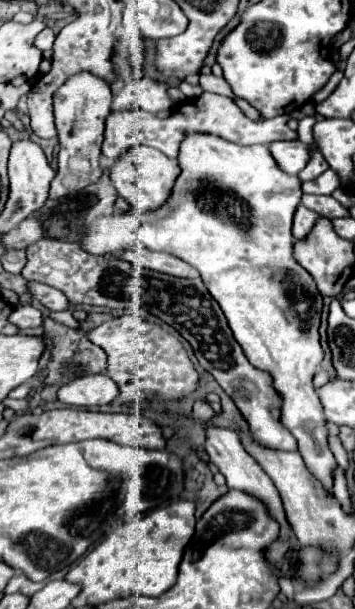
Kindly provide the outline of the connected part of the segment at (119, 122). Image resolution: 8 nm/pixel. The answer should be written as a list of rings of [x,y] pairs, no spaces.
[[[204,92],[200,98],[186,100],[182,102],[168,118],[158,118],[150,112],[144,110],[114,110],[106,118],[106,132],[104,132],[104,144],[102,144],[102,156],[106,158],[108,164],[114,164],[126,150],[134,146],[152,146],[164,152],[170,158],[178,156],[178,148],[182,144],[182,138],[190,132],[202,132],[202,134],[214,134],[224,140],[242,144],[242,146],[252,146],[252,144],[270,144],[274,140],[296,140],[298,134],[288,128],[288,120],[296,118],[302,120],[302,116],[314,116],[315,105],[312,102],[302,106],[303,110],[295,109],[294,112],[276,116],[272,120],[264,122],[254,122],[242,114],[242,110],[234,104],[232,98]]]

